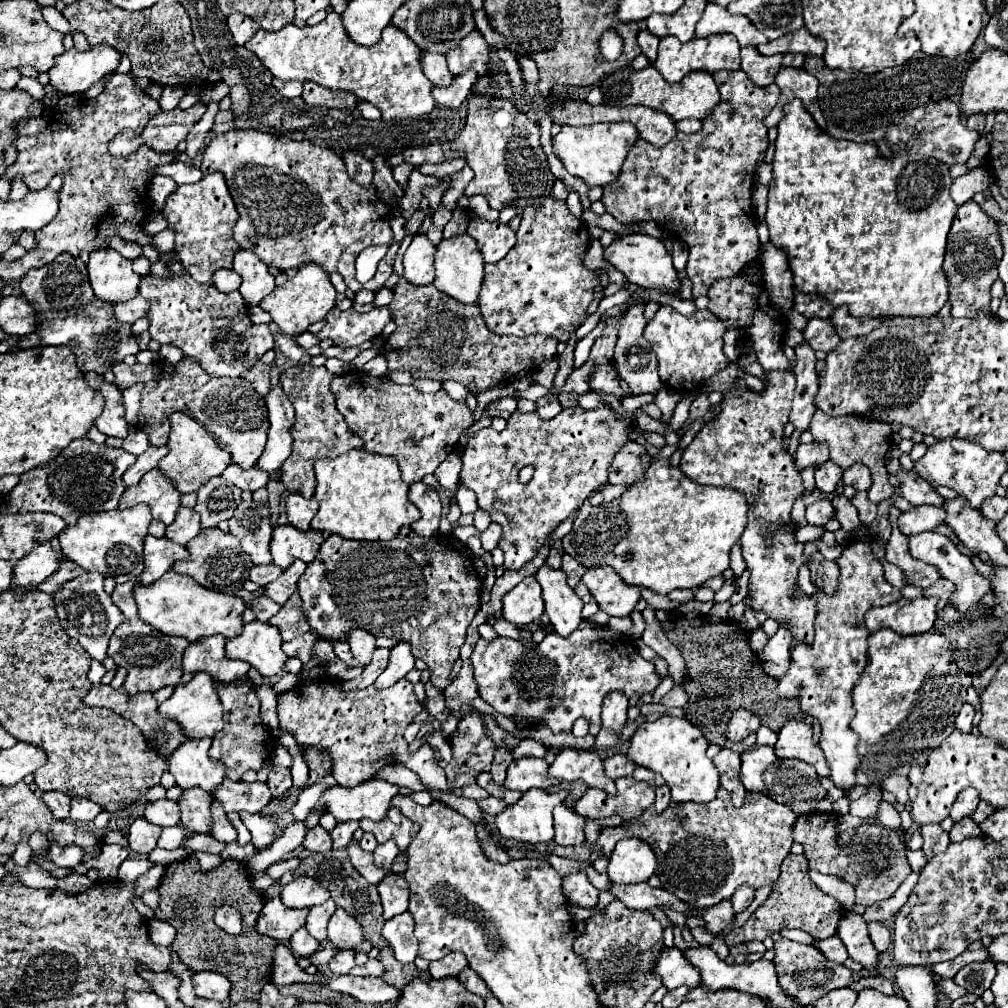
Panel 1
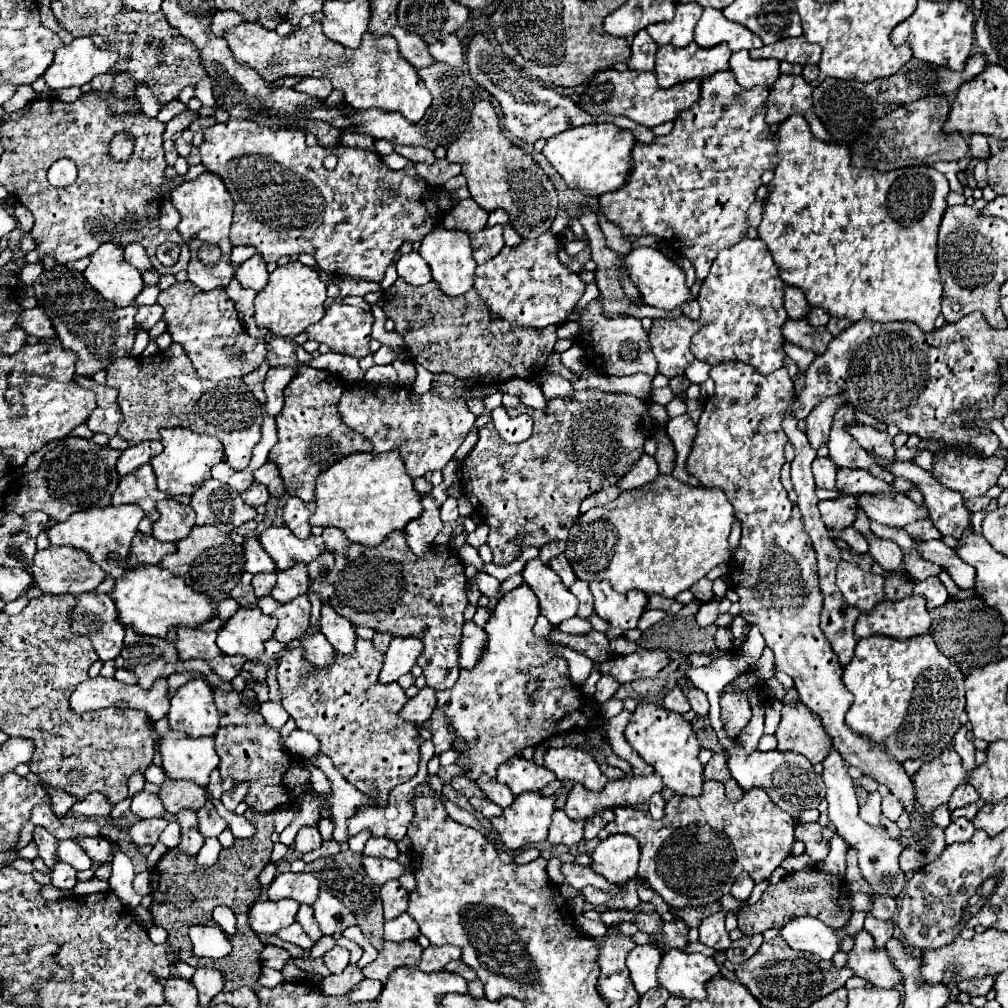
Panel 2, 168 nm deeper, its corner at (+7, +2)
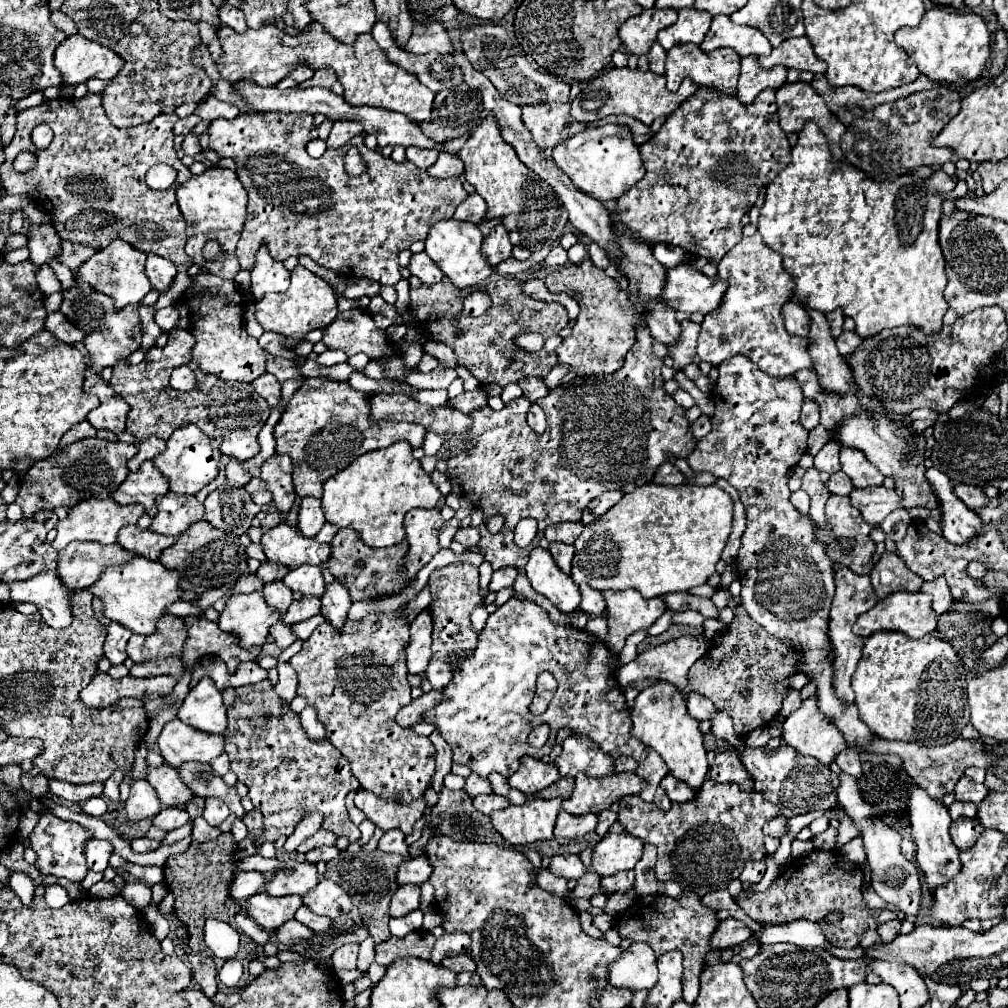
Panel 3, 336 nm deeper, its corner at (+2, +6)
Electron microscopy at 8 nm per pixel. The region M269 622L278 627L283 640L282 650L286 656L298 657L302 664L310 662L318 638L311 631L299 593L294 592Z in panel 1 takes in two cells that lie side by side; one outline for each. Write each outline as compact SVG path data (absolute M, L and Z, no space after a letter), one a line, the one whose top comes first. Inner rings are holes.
M294 592L290 599L283 603L280 611L272 616L269 622L278 627L283 642L291 641L297 635L311 631L308 618L303 610L303 601L297 592Z
M307 631L303 635L297 635L291 641L285 641L282 645L282 650L286 656L295 657L302 661L302 664L310 662L313 657L315 642L317 642L317 634L312 631Z

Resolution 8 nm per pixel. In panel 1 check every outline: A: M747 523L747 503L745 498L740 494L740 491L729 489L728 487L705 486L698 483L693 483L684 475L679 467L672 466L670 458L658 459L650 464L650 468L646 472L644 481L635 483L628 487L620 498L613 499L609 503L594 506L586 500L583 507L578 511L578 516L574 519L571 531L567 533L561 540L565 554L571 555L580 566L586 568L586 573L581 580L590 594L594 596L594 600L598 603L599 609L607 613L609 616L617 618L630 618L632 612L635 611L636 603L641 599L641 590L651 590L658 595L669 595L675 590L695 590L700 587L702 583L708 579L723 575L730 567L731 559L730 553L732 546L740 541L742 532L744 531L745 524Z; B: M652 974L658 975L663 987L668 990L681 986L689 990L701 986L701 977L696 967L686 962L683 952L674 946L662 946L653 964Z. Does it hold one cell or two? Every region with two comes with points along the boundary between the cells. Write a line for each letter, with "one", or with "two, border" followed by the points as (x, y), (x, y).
A: two, border (586, 569), (598, 565), (608, 565), (628, 585), (634, 585), (641, 589)
B: one

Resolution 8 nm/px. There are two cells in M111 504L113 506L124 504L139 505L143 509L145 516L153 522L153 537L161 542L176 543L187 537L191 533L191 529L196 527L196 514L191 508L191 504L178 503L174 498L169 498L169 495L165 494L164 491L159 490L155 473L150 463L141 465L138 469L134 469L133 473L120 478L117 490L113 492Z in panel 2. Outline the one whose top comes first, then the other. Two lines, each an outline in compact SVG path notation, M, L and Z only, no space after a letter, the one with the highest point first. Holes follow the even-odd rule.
M147 463L134 469L133 473L120 478L117 490L113 492L111 504L120 506L124 504L139 505L145 516L152 522L160 517L157 505L169 498L157 488L157 482L152 465Z
M167 498L157 505L157 511L160 517L153 522L152 534L158 541L176 543L196 527L196 514L191 504L184 505Z

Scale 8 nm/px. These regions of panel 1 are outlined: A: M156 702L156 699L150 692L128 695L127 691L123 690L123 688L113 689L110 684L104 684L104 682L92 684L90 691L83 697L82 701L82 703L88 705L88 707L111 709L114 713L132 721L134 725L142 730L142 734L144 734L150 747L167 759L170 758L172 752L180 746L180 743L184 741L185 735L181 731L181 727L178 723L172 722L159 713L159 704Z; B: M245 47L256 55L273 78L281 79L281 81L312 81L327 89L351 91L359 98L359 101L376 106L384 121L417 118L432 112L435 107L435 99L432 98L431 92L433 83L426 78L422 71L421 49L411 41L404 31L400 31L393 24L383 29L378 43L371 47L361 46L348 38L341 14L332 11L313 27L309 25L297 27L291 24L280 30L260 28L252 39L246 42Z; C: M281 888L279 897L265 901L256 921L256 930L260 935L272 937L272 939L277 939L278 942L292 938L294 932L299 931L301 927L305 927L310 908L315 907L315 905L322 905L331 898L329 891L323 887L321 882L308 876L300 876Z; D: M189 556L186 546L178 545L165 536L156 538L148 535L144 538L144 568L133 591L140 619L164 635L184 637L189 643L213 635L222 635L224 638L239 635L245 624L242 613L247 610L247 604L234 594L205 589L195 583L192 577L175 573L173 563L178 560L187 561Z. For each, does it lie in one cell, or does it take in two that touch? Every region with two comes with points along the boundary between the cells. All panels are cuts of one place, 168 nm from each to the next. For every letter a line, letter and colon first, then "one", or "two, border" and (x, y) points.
A: one
B: one
C: two, border (279, 897), (285, 906), (308, 910)
D: two, border (171, 569), (164, 572), (150, 584), (138, 582)

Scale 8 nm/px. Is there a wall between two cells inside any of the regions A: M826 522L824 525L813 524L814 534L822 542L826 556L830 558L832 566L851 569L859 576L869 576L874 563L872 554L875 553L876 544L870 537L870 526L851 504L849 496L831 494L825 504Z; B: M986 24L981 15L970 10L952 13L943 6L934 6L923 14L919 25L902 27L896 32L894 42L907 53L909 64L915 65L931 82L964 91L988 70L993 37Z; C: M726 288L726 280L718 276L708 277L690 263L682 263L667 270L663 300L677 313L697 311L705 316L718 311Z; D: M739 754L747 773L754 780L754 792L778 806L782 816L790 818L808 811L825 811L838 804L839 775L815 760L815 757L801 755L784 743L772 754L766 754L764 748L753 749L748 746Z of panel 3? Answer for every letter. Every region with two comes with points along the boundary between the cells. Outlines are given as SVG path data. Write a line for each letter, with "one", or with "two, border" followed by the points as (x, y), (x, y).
A: one
B: one
C: one
D: one

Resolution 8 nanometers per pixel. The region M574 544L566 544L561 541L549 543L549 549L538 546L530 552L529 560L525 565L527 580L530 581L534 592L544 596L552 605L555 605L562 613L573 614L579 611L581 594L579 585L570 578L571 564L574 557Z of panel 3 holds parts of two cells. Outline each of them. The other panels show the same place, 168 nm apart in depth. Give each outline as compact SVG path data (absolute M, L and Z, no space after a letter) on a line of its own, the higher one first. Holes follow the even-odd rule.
M554 541L553 543L549 543L549 550L554 561L558 564L558 568L566 573L566 575L570 575L572 559L575 552L574 544Z
M540 546L534 548L525 565L525 573L534 592L544 596L562 613L571 615L579 611L579 585L572 581L570 575L566 575L558 568L549 549Z

